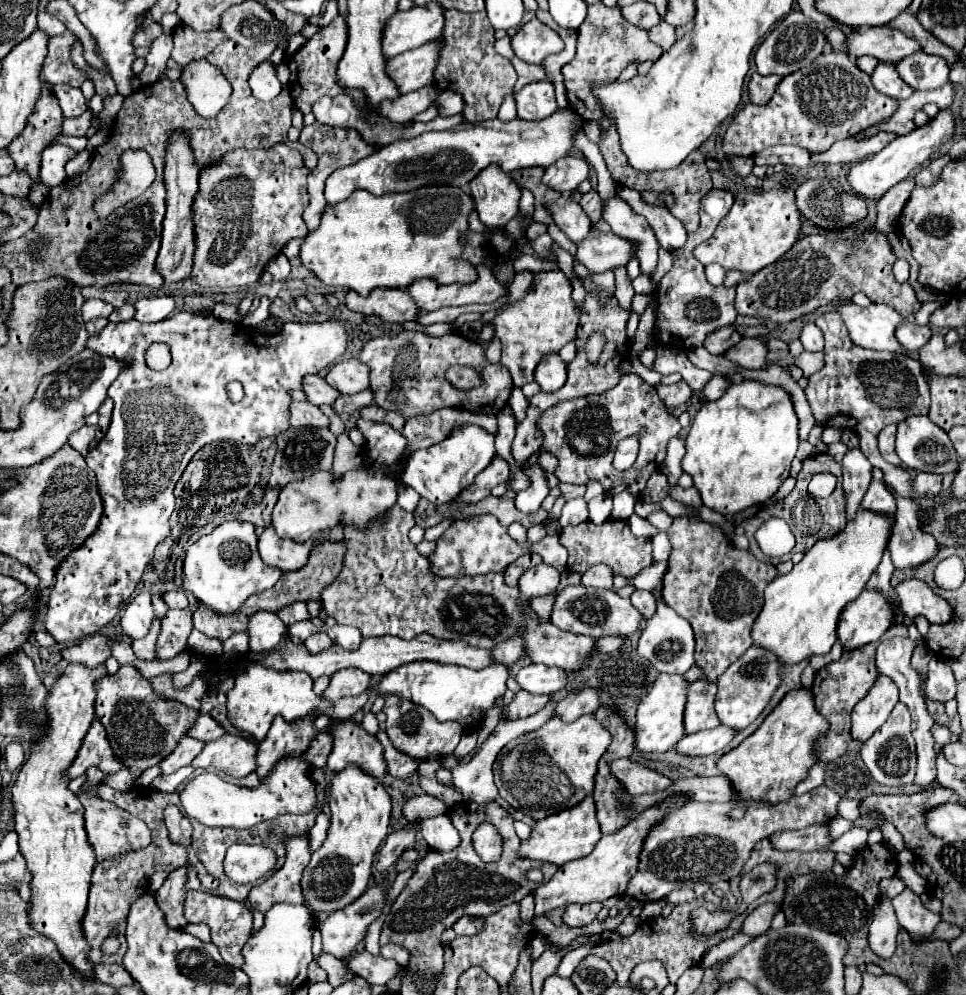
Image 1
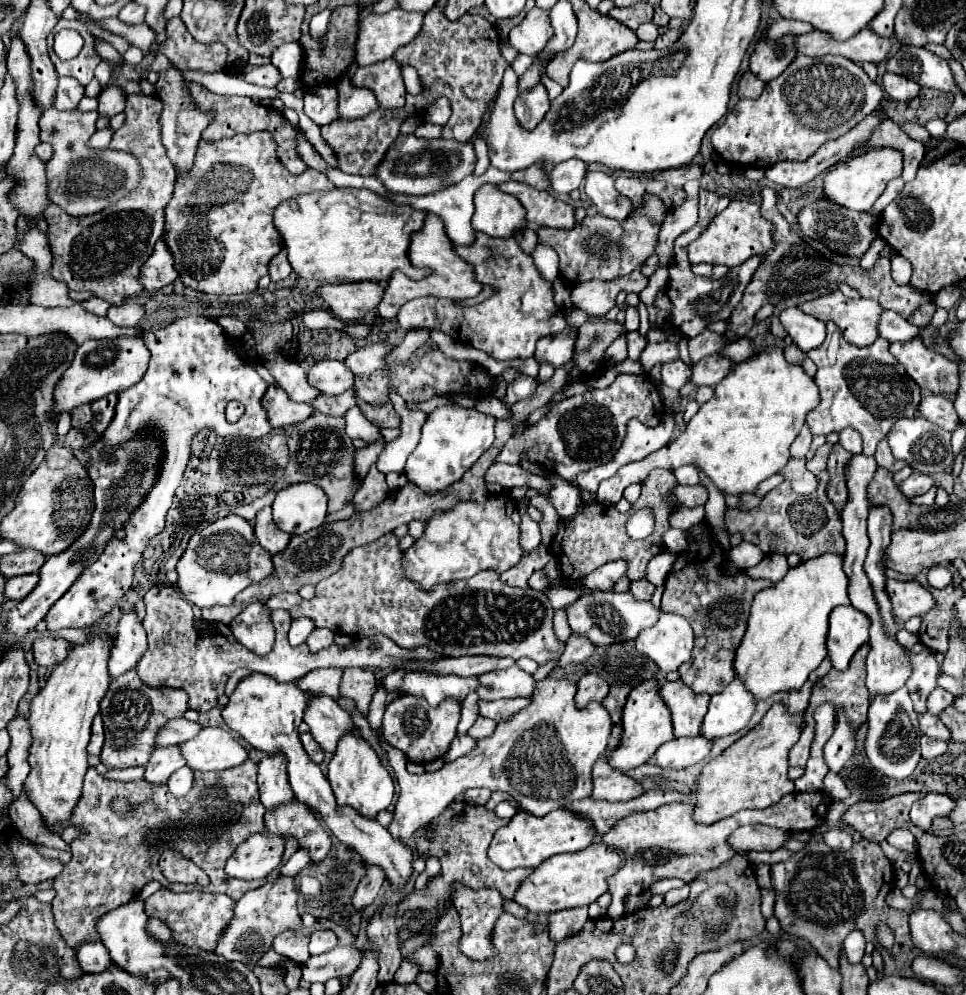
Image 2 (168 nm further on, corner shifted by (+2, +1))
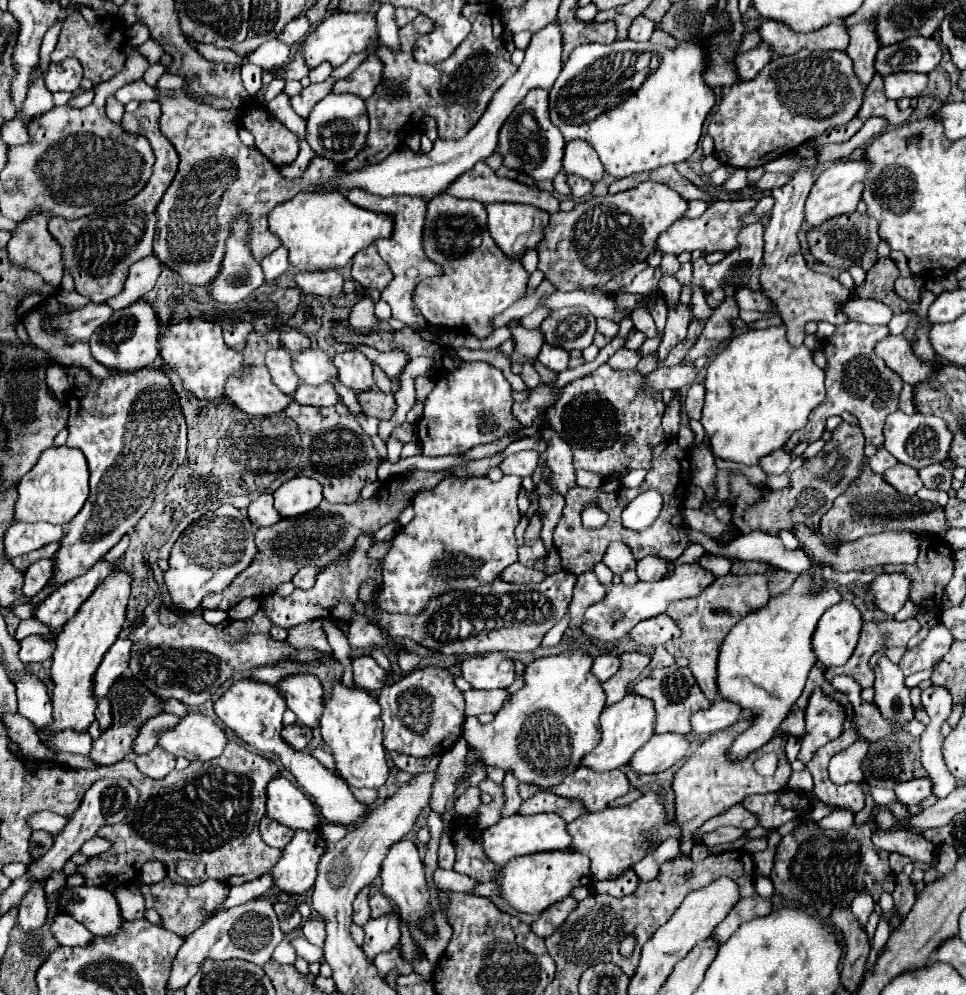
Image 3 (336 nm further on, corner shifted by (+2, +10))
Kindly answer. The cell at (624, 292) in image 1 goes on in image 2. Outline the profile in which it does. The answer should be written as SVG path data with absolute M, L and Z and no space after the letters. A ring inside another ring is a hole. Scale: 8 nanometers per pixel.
M627 305L625 309L625 331L637 331L639 329L639 311L633 305Z

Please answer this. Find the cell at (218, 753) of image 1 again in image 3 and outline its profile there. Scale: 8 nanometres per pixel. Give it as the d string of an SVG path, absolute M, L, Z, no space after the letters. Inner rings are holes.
M189 712L181 722L159 734L157 746L187 760L211 760L221 756L227 744L225 732L205 714Z

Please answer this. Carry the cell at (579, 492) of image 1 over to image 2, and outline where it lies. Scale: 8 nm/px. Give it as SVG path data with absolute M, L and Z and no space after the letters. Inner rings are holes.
M495 463L485 473L487 483L499 483L503 487L517 487L525 485L531 489L539 489L541 493L549 493L551 485L547 479L532 474L525 470L520 464Z

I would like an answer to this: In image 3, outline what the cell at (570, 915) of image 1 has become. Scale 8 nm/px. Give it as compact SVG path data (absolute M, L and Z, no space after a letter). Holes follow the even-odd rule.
M567 896L565 900L559 900L557 904L551 904L535 922L531 922L531 930L539 936L539 938L547 938L551 936L569 916L569 912L573 912L573 908L577 906L577 900Z

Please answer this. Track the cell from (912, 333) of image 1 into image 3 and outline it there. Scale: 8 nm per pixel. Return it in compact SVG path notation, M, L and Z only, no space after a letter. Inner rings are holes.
M853 294L853 298L849 298L847 302L841 304L841 310L847 314L849 320L857 320L857 322L865 322L865 324L889 324L893 312L889 306L877 302L877 300L869 300L869 298L859 298Z

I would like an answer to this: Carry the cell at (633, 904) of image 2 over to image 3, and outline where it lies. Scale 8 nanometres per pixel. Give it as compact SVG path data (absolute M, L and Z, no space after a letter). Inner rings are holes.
M629 868L625 872L621 872L621 876L617 876L617 880L603 880L603 882L593 882L593 890L601 892L601 894L609 894L615 898L623 898L627 894L633 894L635 888L639 884L637 874Z

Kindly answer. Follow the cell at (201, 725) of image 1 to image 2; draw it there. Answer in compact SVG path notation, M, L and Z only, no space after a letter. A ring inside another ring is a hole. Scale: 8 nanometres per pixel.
M175 719L169 721L157 735L157 745L165 747L165 745L173 745L173 743L181 743L181 741L189 741L189 737L195 737L197 733L201 733L201 725L197 721L187 721L187 719Z

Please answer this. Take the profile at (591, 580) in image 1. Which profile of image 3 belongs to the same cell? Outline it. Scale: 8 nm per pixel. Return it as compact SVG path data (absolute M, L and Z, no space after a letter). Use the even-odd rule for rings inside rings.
M613 542L613 544L607 548L607 554L605 554L603 562L605 562L615 574L623 574L623 572L627 572L627 570L635 570L635 566L637 566L637 560L633 558L629 546L623 544L623 542Z

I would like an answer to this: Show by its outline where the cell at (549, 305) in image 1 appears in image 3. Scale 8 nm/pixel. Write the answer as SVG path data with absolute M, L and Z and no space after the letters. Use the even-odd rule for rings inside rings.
M433 196L427 202L423 248L425 256L441 266L441 276L421 280L413 292L413 302L429 324L485 338L493 332L491 318L525 296L529 274L521 262L509 260L497 248L485 224L483 204L477 200Z

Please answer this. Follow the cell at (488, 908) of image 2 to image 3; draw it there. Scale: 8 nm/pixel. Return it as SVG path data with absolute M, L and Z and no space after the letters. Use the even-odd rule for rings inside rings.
M437 866L437 870L433 872L433 882L437 888L451 888L451 890L463 890L465 894L471 894L471 890L475 888L475 880L463 874L457 874L455 870L445 870L441 866Z

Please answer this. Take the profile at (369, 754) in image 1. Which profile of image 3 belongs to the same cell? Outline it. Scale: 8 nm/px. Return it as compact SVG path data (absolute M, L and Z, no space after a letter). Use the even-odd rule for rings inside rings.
M291 674L281 678L275 688L283 694L287 708L297 714L297 722L315 728L323 712L323 690L313 674Z

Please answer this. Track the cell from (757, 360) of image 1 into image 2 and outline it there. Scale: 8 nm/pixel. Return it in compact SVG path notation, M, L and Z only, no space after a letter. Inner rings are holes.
M713 353L709 357L703 357L695 367L693 367L693 375L691 375L691 383L695 385L711 385L715 387L725 375L729 375L735 367L735 361L721 355L721 353Z

